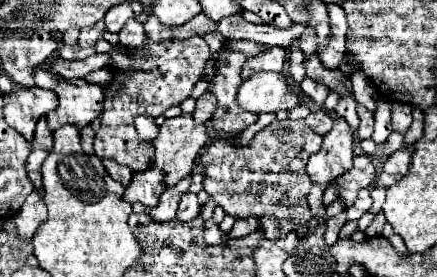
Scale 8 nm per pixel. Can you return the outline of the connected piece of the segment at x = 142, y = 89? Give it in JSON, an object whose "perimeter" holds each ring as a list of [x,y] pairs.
{"perimeter":[[[193,35],[185,41],[161,41],[153,43],[145,41],[141,49],[121,49],[115,47],[111,53],[111,73],[113,81],[105,89],[105,107],[101,127],[95,135],[93,149],[101,159],[113,159],[121,165],[131,167],[133,171],[145,171],[149,161],[153,159],[155,149],[151,143],[145,143],[137,137],[133,119],[141,113],[149,113],[153,117],[163,115],[171,105],[183,103],[193,85],[203,77],[205,61],[211,57],[209,45],[201,35]]]}

